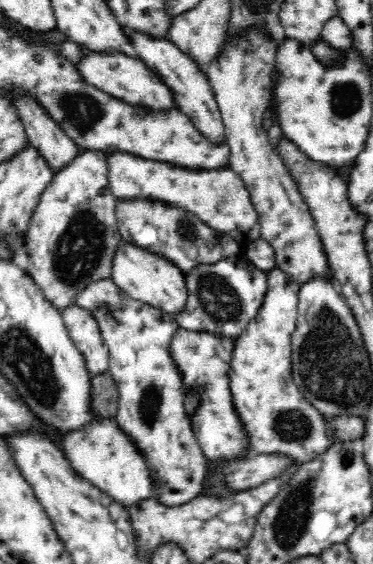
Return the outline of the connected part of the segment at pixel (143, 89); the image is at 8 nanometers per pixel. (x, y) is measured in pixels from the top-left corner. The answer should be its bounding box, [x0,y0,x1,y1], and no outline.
[78,51,179,112]

